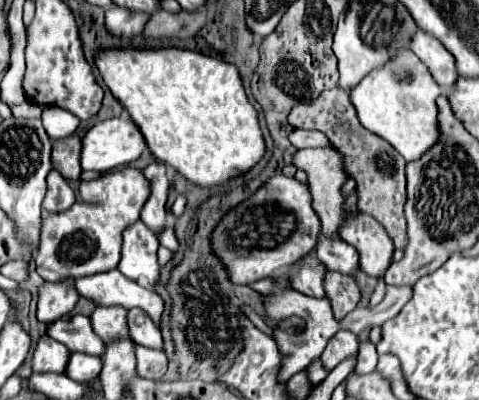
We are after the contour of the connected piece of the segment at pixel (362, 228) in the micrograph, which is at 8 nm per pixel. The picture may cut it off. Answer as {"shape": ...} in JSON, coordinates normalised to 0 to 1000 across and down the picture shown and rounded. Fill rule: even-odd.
{"shape":[[[756,530],[727,540],[706,585],[718,605],[743,620],[752,635],[752,670],[764,685],[793,695],[793,685],[806,680],[818,655],[823,620],[818,600],[810,600],[810,585],[802,585],[797,565],[777,540]]]}

